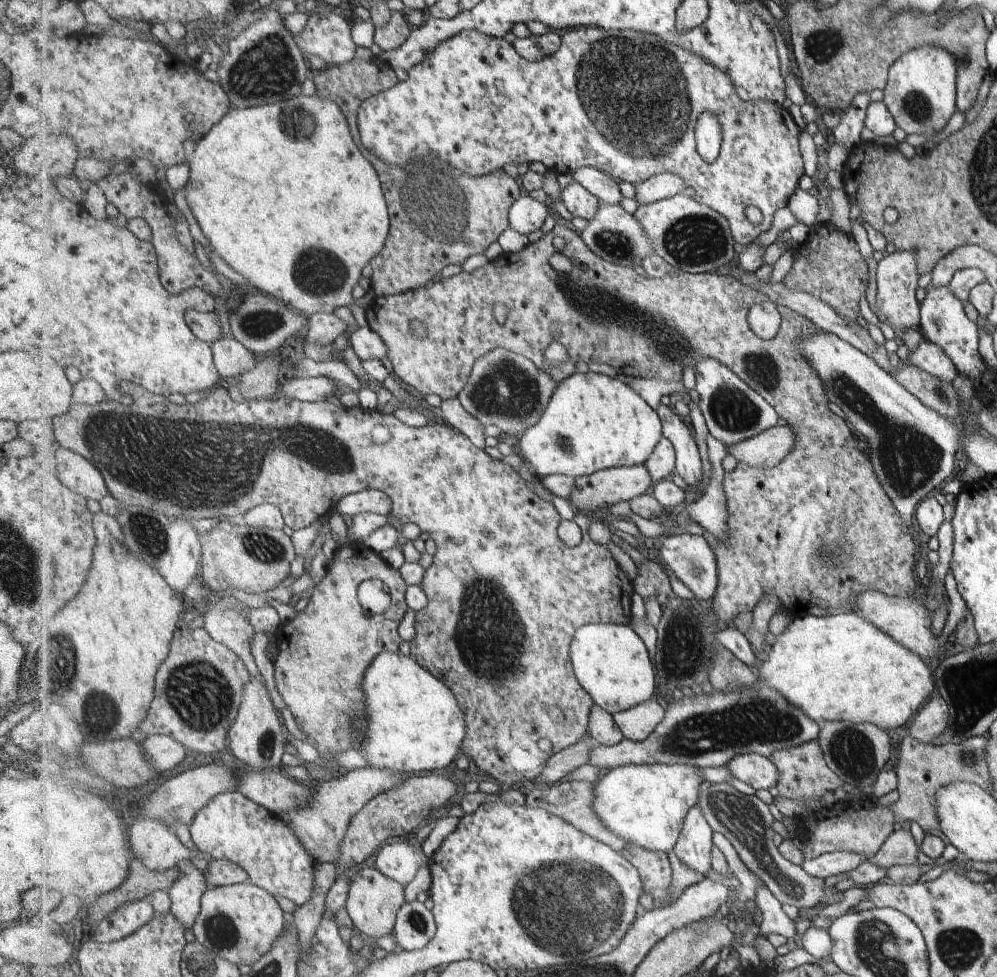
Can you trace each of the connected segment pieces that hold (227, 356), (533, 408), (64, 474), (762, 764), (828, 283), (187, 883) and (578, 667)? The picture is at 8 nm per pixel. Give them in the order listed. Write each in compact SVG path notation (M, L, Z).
M231 334L213 342L211 352L213 352L213 362L215 366L218 366L224 381L228 378L237 379L259 364L258 355L251 352Z
M499 347L476 360L458 398L486 425L493 423L506 434L520 436L543 416L557 387L556 380L531 359Z
M60 445L52 451L56 455L58 477L69 488L99 502L110 494L103 473L82 454Z
M745 753L729 761L726 766L740 781L749 784L754 790L777 787L779 769L769 757L759 753Z
M823 222L810 228L808 237L795 248L795 262L784 283L796 293L809 293L830 304L846 321L856 323L861 314L861 300L869 286L869 266L855 238L833 222Z
M189 860L178 865L178 874L177 880L169 888L173 903L171 913L180 918L189 929L195 924L196 918L201 912L203 895L209 890L210 886L206 874L192 865Z
M591 623L581 627L572 642L571 660L579 682L595 703L612 715L655 698L657 673L645 641L631 625Z

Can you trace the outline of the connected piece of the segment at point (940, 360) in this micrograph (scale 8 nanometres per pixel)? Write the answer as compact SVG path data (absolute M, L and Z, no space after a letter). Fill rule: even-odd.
M925 338L911 356L908 356L907 361L946 383L951 383L957 374L953 363L947 358L942 348Z

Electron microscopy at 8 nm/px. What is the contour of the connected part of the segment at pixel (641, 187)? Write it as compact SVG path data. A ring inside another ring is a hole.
M661 173L635 185L636 200L646 205L688 192L685 180L675 173Z

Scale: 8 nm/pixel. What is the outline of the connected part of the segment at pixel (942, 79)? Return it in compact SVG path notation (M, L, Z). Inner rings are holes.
M925 45L908 50L891 65L883 99L896 126L905 134L935 135L947 124L955 112L955 65L947 49L939 45Z

